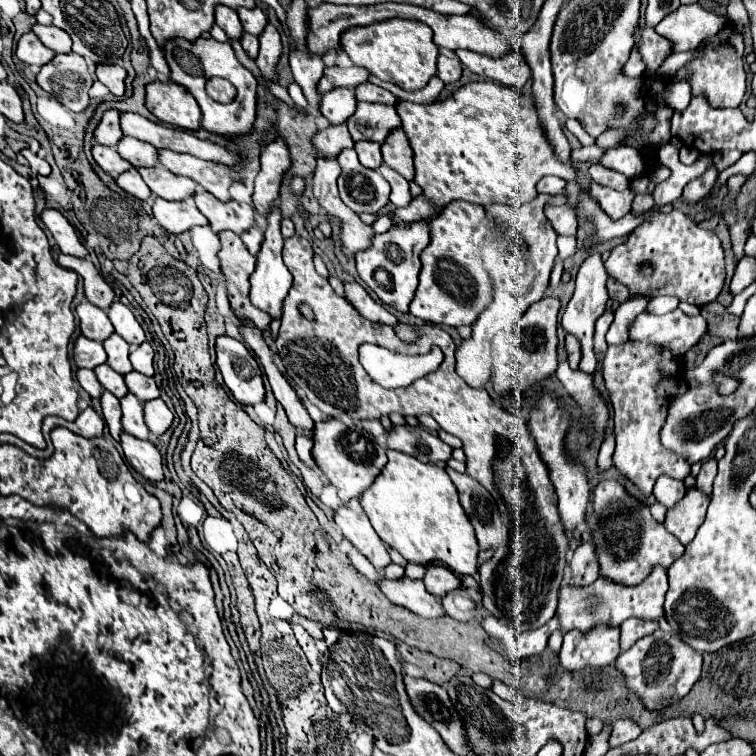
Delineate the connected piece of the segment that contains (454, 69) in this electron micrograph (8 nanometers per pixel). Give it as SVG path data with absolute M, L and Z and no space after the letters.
M439 55L437 77L443 83L455 83L455 81L459 81L461 79L461 63L459 63L459 59L451 59L451 57Z

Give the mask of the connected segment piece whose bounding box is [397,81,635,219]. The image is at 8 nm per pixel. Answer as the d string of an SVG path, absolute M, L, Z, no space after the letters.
M479 81L463 85L439 103L421 105L399 101L397 111L415 151L415 183L419 183L425 189L423 195L439 207L455 199L477 205L507 203L519 207L537 197L535 185L541 177L557 175L565 181L577 181L601 203L601 209L611 219L621 219L631 211L635 197L631 189L607 189L589 176L580 178L573 167L557 159L537 119L531 97L521 95L517 89Z

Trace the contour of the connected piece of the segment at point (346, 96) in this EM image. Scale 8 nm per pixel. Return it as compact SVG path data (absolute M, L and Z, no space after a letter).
M337 87L329 93L323 95L321 103L319 103L319 111L321 115L331 123L331 125L339 125L345 123L349 119L349 115L353 115L355 111L355 97L353 97L353 89L347 87Z

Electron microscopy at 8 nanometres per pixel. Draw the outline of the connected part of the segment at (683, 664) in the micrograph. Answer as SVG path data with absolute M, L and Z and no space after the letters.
M657 629L653 635L645 635L631 649L617 657L617 669L627 677L629 689L635 691L647 709L659 711L681 697L685 697L701 675L701 651L691 649L677 635Z

